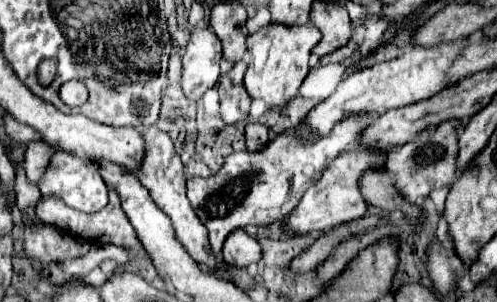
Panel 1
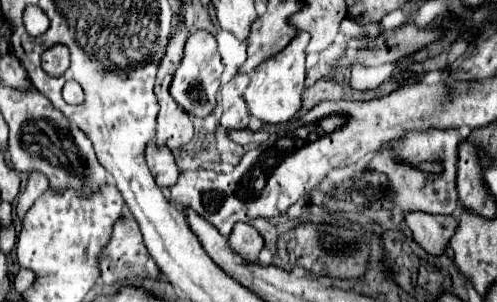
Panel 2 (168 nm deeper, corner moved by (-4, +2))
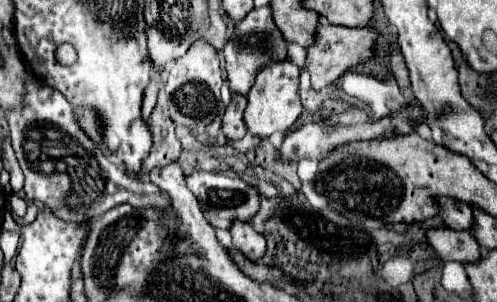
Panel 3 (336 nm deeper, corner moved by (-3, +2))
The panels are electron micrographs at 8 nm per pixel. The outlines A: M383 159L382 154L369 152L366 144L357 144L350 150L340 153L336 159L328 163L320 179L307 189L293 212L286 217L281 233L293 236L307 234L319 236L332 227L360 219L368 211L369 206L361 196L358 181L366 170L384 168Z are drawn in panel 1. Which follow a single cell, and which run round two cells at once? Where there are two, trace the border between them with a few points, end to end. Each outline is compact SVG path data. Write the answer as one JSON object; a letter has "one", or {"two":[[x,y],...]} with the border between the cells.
{"A":"one"}

